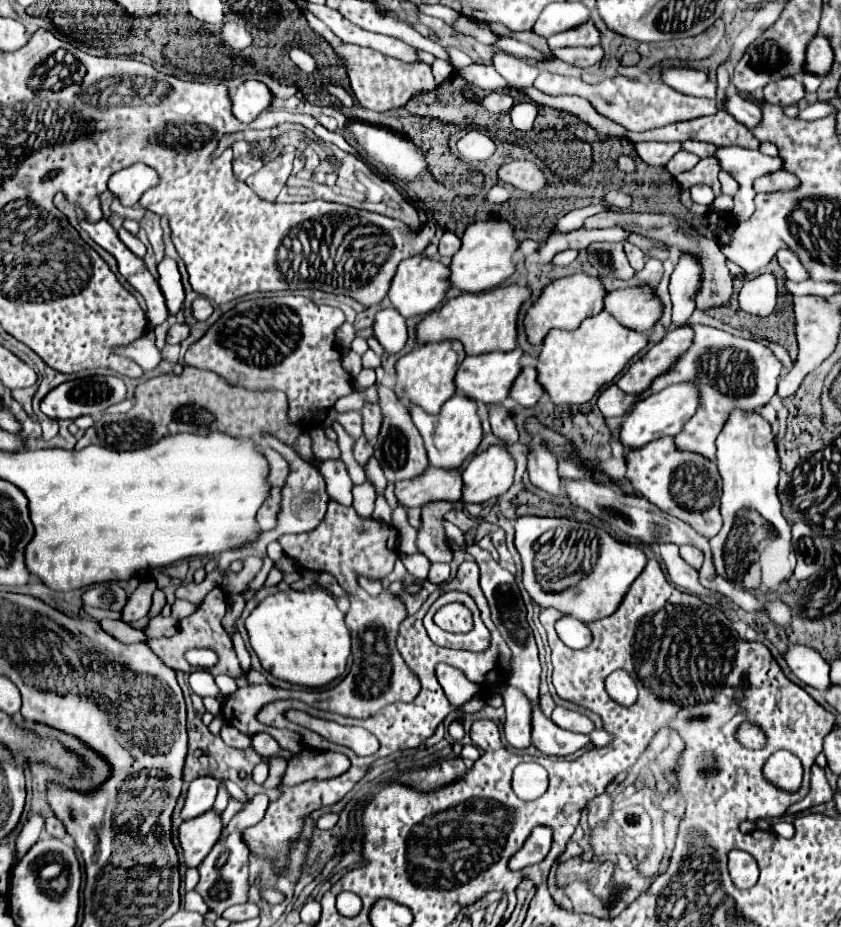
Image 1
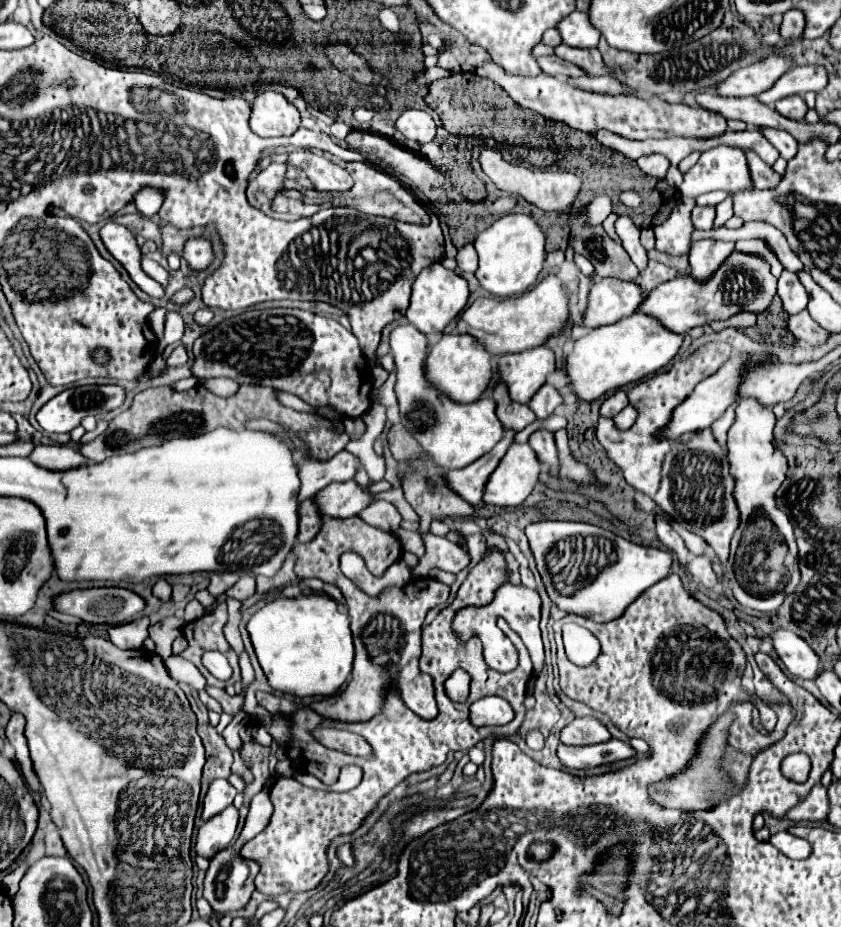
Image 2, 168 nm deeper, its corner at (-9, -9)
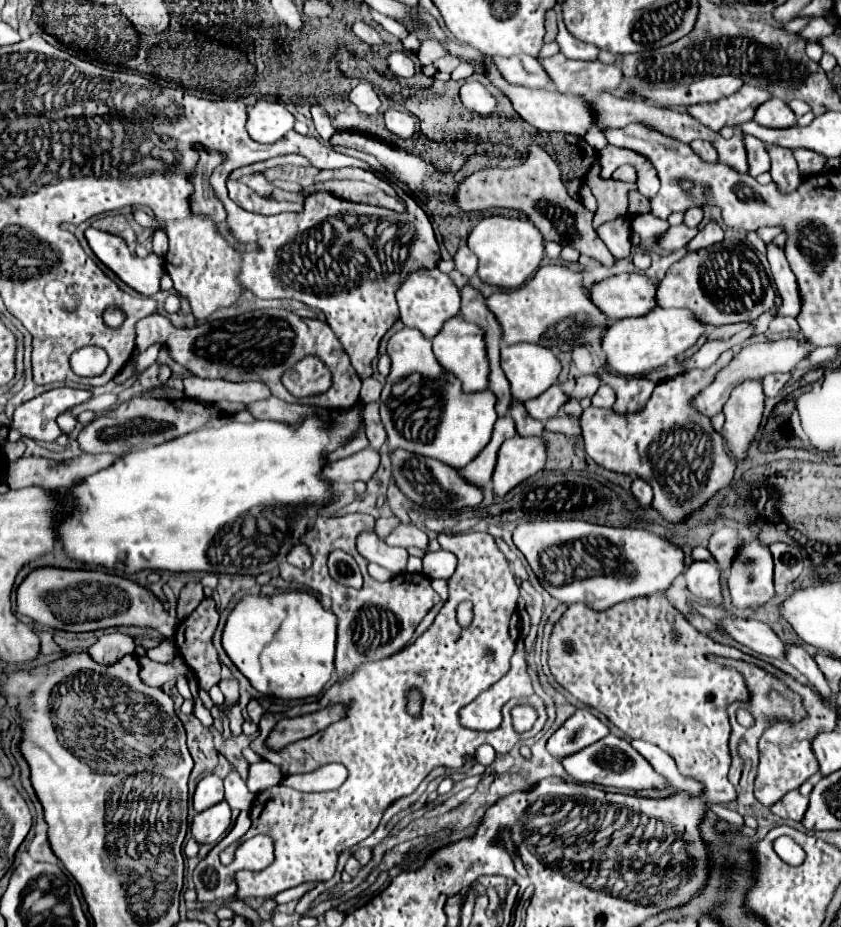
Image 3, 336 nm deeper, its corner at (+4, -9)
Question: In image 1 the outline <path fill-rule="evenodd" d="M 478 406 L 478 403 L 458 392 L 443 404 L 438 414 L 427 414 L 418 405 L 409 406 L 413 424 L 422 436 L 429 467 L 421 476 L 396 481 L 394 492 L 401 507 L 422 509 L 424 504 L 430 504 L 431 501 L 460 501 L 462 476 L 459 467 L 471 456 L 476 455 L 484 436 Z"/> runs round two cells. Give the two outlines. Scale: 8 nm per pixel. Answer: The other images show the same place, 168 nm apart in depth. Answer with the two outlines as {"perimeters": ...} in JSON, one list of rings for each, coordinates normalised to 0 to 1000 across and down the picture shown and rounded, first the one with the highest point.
{"perimeters":[[[[545,423],[527,436],[521,447],[508,447],[497,437],[486,438],[491,457],[502,470],[510,503],[526,507],[542,507],[555,495],[566,491],[576,470],[568,438],[568,435]]],[[[510,503],[501,513],[471,519],[468,531],[474,545],[482,549],[502,549],[512,540],[547,540],[549,513],[546,508]]]]}

